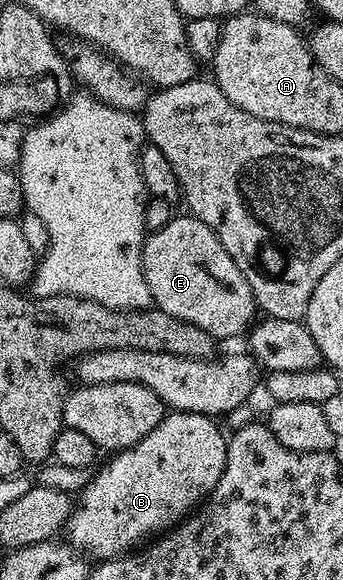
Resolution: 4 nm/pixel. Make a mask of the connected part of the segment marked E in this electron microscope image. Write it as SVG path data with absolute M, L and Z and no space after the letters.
M190 213L182 214L144 238L143 272L152 304L181 321L189 321L189 325L197 325L197 329L205 329L216 341L242 336L257 319L253 289L237 269L237 261L225 253L225 245L217 241L213 229Z

